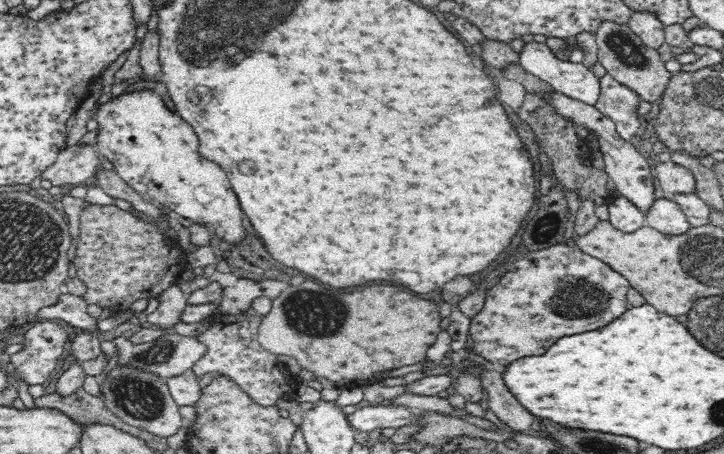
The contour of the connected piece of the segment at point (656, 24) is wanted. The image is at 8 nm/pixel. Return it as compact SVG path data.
M632 10L627 24L647 47L657 49L665 42L664 24L653 12Z

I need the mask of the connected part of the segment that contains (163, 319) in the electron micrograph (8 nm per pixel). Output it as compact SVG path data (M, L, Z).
M175 284L167 288L158 296L160 305L147 316L149 327L172 331L174 326L182 322L182 313L188 306L188 299L184 298L184 292Z

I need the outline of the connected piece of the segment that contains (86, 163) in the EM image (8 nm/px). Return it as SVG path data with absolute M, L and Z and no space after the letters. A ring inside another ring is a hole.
M94 145L65 147L59 152L56 162L41 174L41 178L59 187L64 184L84 185L85 180L98 172L100 160L102 158Z

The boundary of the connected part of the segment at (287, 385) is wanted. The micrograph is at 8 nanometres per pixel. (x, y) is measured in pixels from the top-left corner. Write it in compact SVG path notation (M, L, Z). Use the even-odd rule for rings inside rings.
M247 312L238 313L235 315L221 315L206 332L198 336L206 346L207 351L204 356L193 366L193 371L196 376L204 376L206 372L217 372L217 374L229 376L255 403L261 404L263 407L274 406L278 400L287 399L293 400L292 396L296 394L296 386L298 381L282 362L278 360L278 355L269 353L258 340L259 325L261 324L262 316L252 316Z

